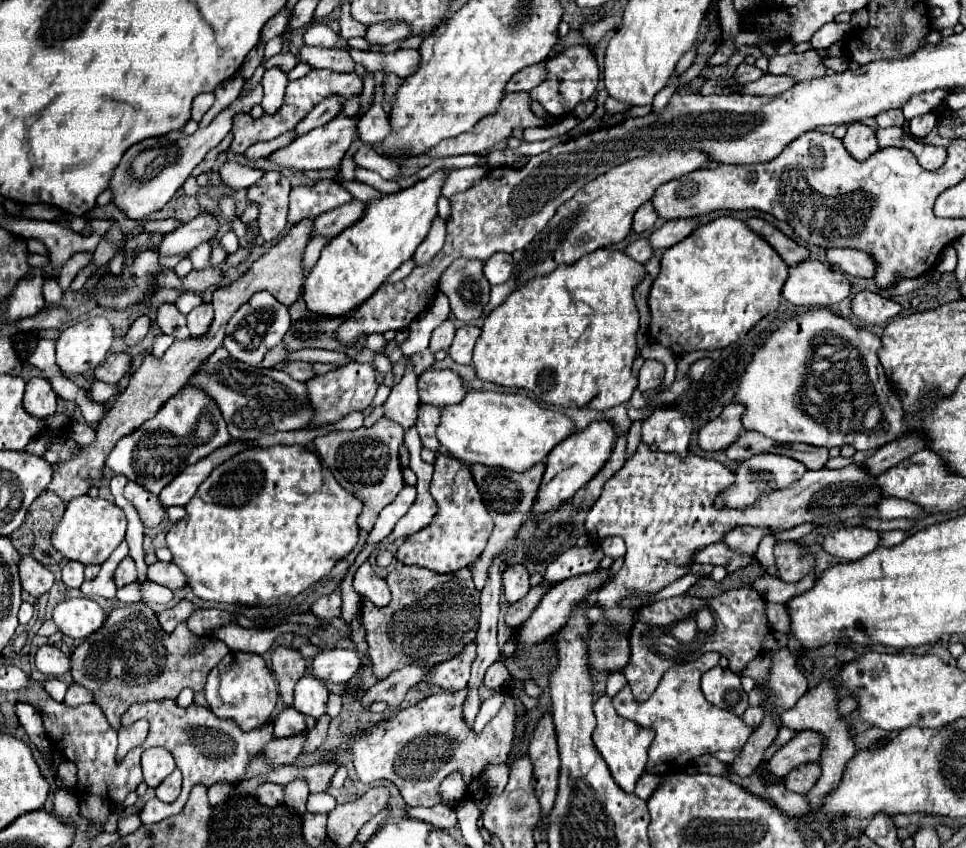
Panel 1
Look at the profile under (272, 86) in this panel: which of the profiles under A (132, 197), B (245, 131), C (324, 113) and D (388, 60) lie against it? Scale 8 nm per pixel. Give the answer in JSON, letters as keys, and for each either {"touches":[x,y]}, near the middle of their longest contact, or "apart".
{"A":{"touches":[262,92]},"B":{"touches":[281,103]},"C":"apart","D":"apart"}

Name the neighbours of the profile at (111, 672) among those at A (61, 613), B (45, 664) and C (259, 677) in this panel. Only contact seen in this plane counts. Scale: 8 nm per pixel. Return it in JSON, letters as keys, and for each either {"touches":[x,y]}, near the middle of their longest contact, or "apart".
{"A":{"touches":[97,629]},"B":{"touches":[70,661]},"C":{"touches":[211,670]}}

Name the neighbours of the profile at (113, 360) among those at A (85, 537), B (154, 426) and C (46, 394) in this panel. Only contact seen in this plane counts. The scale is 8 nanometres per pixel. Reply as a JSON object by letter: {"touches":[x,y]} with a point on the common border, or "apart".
{"A":"apart","B":"apart","C":"apart"}

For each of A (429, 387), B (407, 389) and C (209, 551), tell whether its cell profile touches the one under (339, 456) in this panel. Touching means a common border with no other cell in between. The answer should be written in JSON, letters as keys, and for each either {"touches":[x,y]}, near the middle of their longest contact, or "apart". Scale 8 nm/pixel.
{"A":"apart","B":{"touches":[394,421]},"C":{"touches":[340,484]}}

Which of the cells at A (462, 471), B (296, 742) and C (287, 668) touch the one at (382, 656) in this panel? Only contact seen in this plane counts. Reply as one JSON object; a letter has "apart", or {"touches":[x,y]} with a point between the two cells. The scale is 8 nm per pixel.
{"A":{"touches":[431,569]},"B":"apart","C":"apart"}

